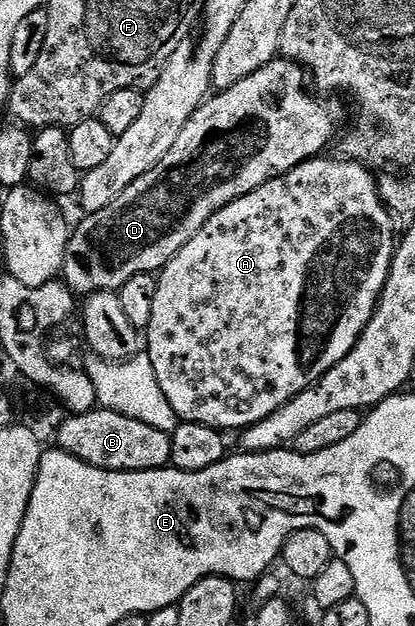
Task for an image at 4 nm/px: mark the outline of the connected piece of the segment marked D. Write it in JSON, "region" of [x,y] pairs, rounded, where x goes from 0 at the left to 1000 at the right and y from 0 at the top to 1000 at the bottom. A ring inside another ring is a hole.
{"region":[[[665,91],[648,104],[619,110],[619,117],[600,117],[600,123],[590,123],[590,129],[576,129],[571,136],[492,158],[489,166],[465,181],[465,187],[455,187],[446,206],[436,206],[436,219],[427,219],[417,238],[407,238],[407,244],[398,244],[398,251],[388,251],[388,257],[378,264],[369,264],[369,270],[359,270],[359,276],[330,283],[330,289],[320,289],[320,296],[311,296],[311,302],[301,302],[301,308],[292,308],[263,327],[253,327],[253,334],[217,339],[200,347],[210,350],[195,351],[190,364],[183,361],[169,371],[161,391],[166,406],[147,438],[161,457],[190,474],[229,471],[236,465],[284,466],[287,460],[301,455],[301,449],[311,449],[311,442],[330,442],[345,433],[366,436],[390,433],[393,425],[407,417],[417,417],[417,411],[427,411],[427,404],[436,404],[436,398],[458,382],[475,379],[475,372],[494,359],[494,353],[504,353],[504,347],[513,347],[513,340],[523,340],[533,334],[542,334],[542,327],[590,315],[590,308],[610,308],[610,302],[629,302],[629,296],[639,296],[651,286],[677,283],[704,273],[716,264],[776,249],[786,243],[778,240],[805,225],[807,214],[817,209],[817,195],[827,190],[827,171],[817,165],[786,165],[783,160],[766,158],[766,155],[778,157],[766,150],[747,152],[740,147],[740,133],[745,139],[745,120],[733,109],[708,101],[704,94]]]}

